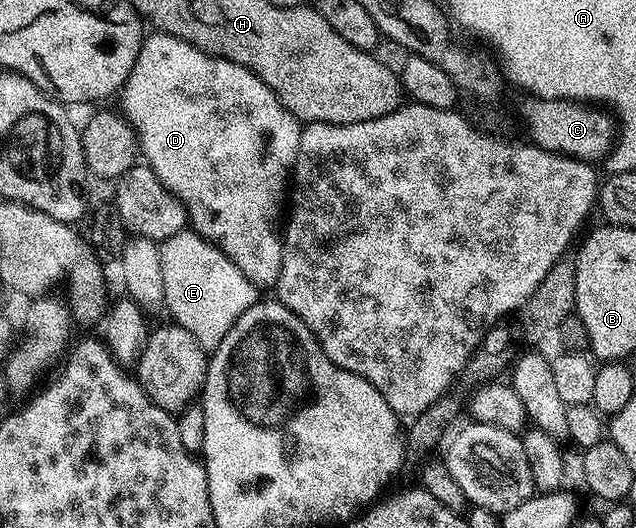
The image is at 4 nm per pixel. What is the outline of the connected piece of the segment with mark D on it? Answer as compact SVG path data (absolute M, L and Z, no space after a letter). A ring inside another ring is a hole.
M152 32L145 37L138 52L138 60L134 60L134 68L124 82L124 88L119 95L119 109L123 117L128 119L133 132L136 133L139 153L143 161L158 176L158 180L175 196L188 212L188 226L200 234L208 242L212 242L226 255L232 263L258 288L275 287L278 272L282 272L282 215L286 210L286 191L290 186L290 175L293 173L298 156L298 144L302 123L290 113L278 100L275 90L271 90L259 76L245 66L239 66L228 58L217 58L215 54L207 54L194 44L176 38L172 34Z

